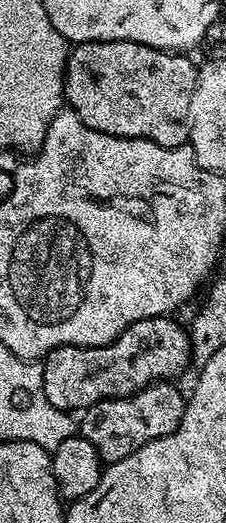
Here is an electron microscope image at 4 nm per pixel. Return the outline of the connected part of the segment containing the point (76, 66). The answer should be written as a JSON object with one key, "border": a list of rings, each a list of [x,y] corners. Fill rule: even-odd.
{"border":[[[79,42],[65,61],[64,101],[95,132],[183,146],[189,141],[189,109],[197,72],[198,67],[181,52],[156,50],[138,42]]]}

